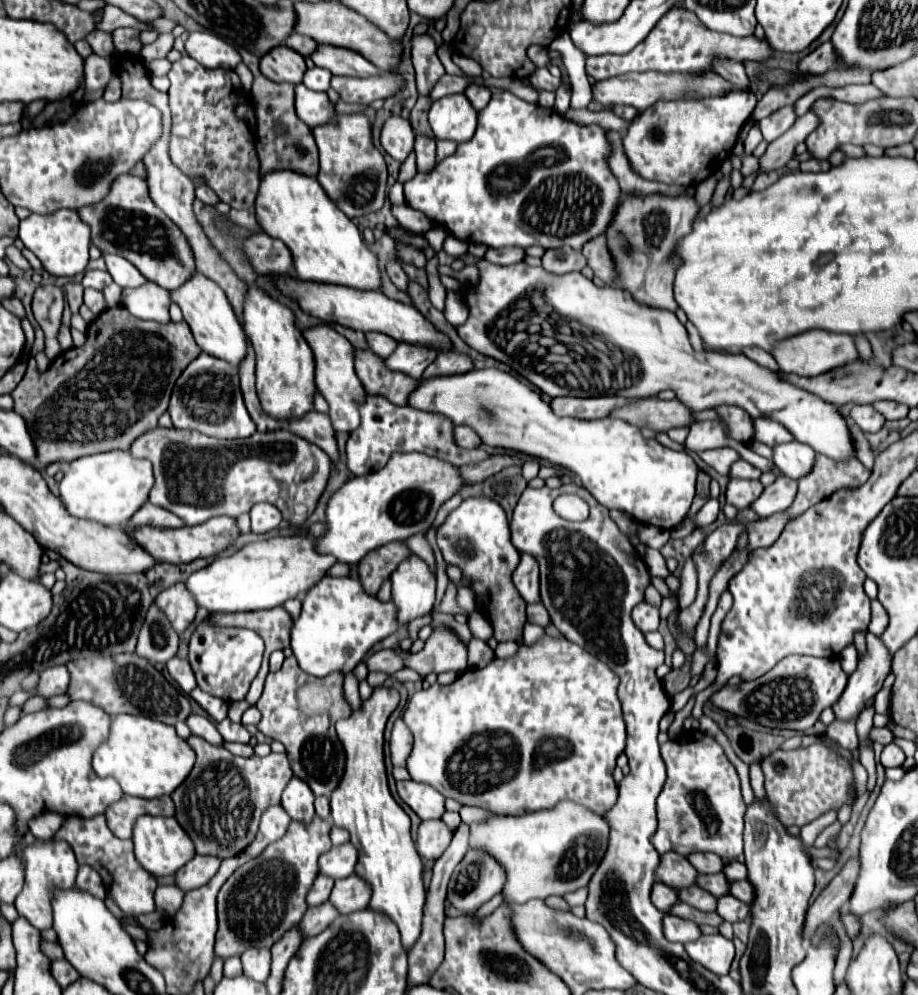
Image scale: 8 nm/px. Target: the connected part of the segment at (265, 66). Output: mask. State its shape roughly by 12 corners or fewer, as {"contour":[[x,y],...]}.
{"contour":[[276,46],[260,60],[272,82],[300,84],[306,64],[296,50]]}

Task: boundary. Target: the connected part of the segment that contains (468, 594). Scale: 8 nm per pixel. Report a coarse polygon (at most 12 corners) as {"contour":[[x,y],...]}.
{"contour":[[458,588],[457,602],[465,612],[474,612],[472,590]]}

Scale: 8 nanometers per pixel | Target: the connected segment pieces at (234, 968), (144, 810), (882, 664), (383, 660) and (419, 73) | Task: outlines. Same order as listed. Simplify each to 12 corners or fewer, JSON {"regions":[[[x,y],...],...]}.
{"regions":[[[240,958],[224,962],[224,976],[236,978],[242,974]],[[122,796],[106,808],[114,836],[132,836],[142,814],[172,816],[170,796]],[[868,632],[868,656],[832,706],[836,720],[858,720],[882,688],[892,656]],[[380,650],[368,656],[370,672],[394,674],[404,668],[394,650]],[[412,36],[412,64],[422,96],[444,76],[434,38]]]}

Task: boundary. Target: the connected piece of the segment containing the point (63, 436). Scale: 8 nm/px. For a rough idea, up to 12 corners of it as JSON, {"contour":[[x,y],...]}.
{"contour":[[122,306],[12,392],[36,468],[128,450],[200,354]]}

